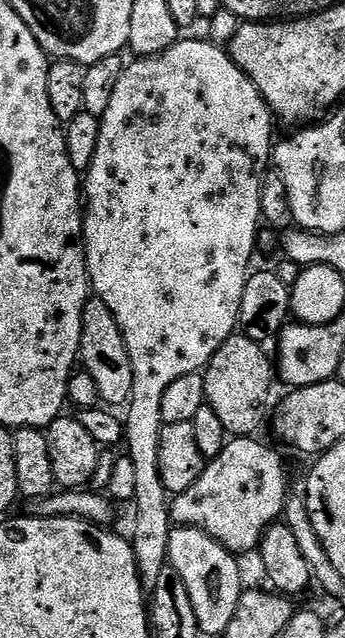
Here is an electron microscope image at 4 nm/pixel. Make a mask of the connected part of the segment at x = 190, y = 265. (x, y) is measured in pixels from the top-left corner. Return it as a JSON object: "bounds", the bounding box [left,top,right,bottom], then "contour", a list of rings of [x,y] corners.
{"bounds":[82,38,274,594],"contour":[[[181,38],[171,44],[164,52],[156,56],[136,58],[129,63],[126,74],[118,81],[114,90],[114,98],[110,98],[110,106],[106,106],[104,115],[100,117],[100,133],[98,134],[98,150],[94,150],[94,162],[88,167],[82,188],[86,193],[86,211],[84,213],[84,253],[88,263],[88,279],[93,293],[114,314],[118,326],[124,335],[126,350],[130,354],[130,362],[134,370],[134,386],[132,399],[126,405],[126,455],[134,462],[134,470],[138,470],[138,490],[134,490],[134,507],[136,521],[132,524],[132,549],[136,555],[136,565],[140,571],[140,581],[145,593],[151,594],[158,586],[158,578],[162,570],[169,567],[168,547],[170,534],[174,527],[170,494],[162,482],[162,474],[158,466],[158,450],[165,423],[162,418],[162,394],[178,378],[185,374],[194,374],[207,368],[216,351],[237,331],[242,310],[242,294],[246,290],[246,282],[253,267],[252,255],[256,252],[256,235],[262,225],[262,194],[264,182],[270,172],[274,160],[274,139],[272,140],[272,124],[274,113],[265,102],[263,94],[254,86],[254,82],[232,61],[231,55],[221,45],[211,39],[187,40]]]}

